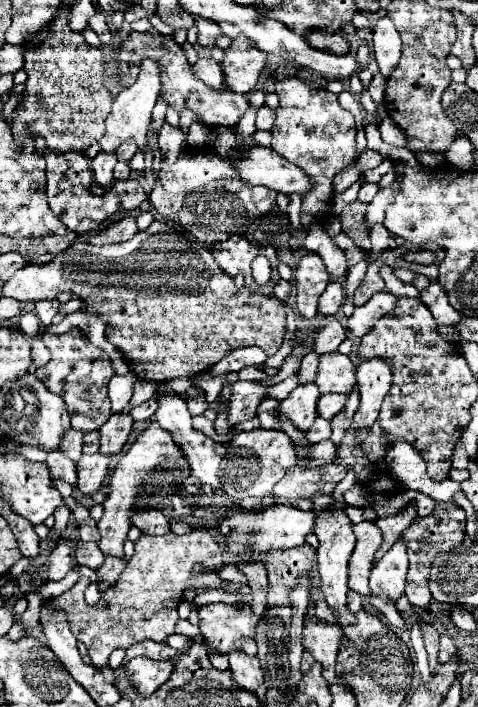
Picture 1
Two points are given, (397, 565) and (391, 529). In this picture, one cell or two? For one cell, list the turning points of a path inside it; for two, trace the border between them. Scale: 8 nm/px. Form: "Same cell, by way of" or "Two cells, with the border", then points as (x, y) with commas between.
Two cells, with the border (375, 565), (379, 563), (379, 561), (381, 561), (382, 556), (385, 556), (385, 553), (389, 551), (389, 549), (401, 538)

